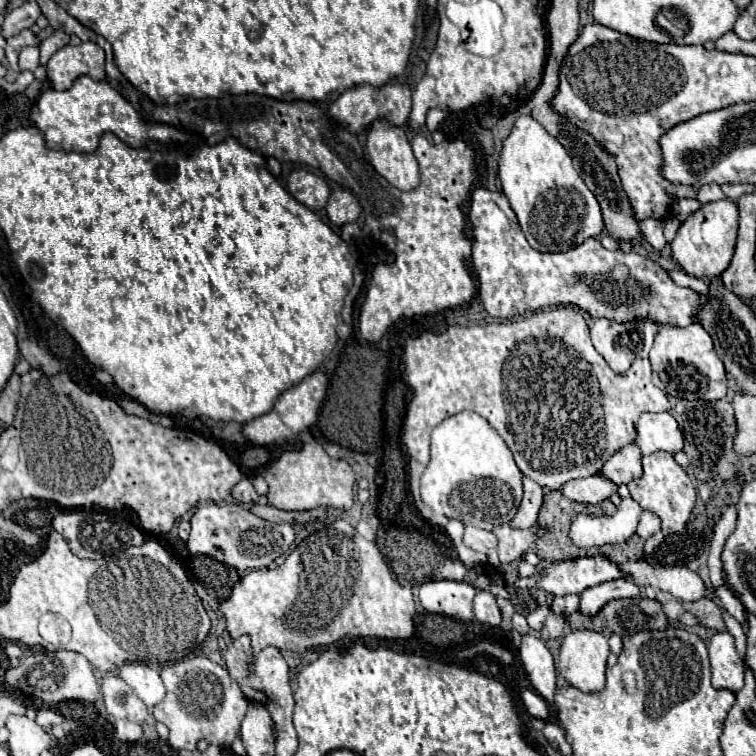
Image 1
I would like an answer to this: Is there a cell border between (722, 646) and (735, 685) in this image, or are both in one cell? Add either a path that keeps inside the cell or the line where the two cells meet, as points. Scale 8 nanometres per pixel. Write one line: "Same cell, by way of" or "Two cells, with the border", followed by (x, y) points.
Same cell, by way of (736, 684)

